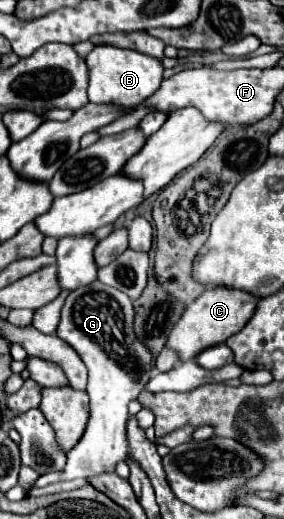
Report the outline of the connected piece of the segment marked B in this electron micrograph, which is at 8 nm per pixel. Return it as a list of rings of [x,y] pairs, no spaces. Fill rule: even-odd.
[[[99,46],[87,56],[89,64],[89,102],[93,104],[113,104],[123,110],[135,110],[149,96],[153,96],[163,82],[163,66],[151,56],[123,50],[115,46]]]

